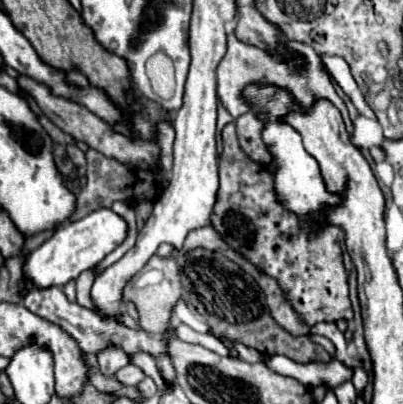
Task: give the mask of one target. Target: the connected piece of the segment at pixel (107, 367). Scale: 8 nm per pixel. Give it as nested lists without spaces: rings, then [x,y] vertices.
[[[107,348],[107,350],[99,352],[97,358],[99,358],[101,374],[107,376],[107,378],[115,376],[117,370],[121,370],[123,366],[129,364],[129,358],[127,358],[127,354],[121,348]]]

